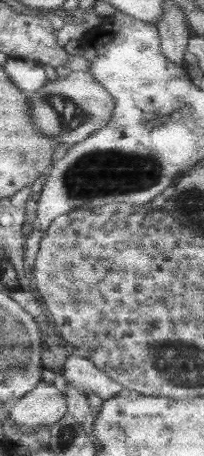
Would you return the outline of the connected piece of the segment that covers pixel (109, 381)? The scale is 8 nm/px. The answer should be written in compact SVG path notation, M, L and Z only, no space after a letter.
M72 349L67 356L62 371L69 386L75 386L83 393L84 389L89 389L103 401L114 398L125 389L124 385L99 369L94 361L79 355Z

